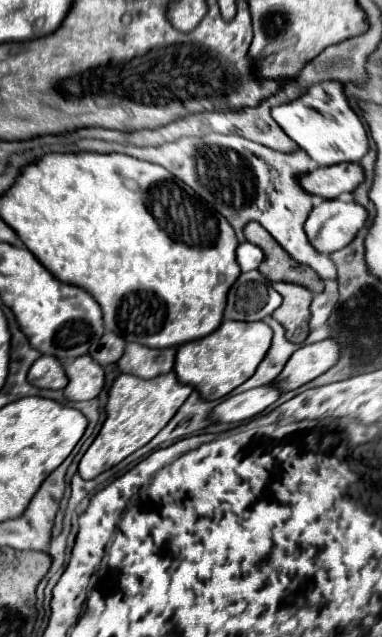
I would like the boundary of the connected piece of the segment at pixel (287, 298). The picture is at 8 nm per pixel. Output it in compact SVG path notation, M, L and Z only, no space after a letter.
M272 283L282 295L282 307L274 311L274 319L286 329L286 339L290 343L302 343L308 335L310 303L312 293L306 287L294 283Z

